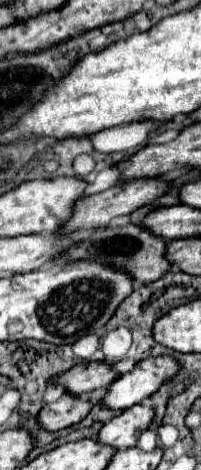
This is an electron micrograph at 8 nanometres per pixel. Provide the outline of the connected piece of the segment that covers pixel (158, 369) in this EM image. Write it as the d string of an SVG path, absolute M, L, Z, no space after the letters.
M150 357L134 365L132 371L114 379L100 399L100 405L106 409L128 409L136 403L148 399L164 381L172 379L178 371L178 363L172 357Z

